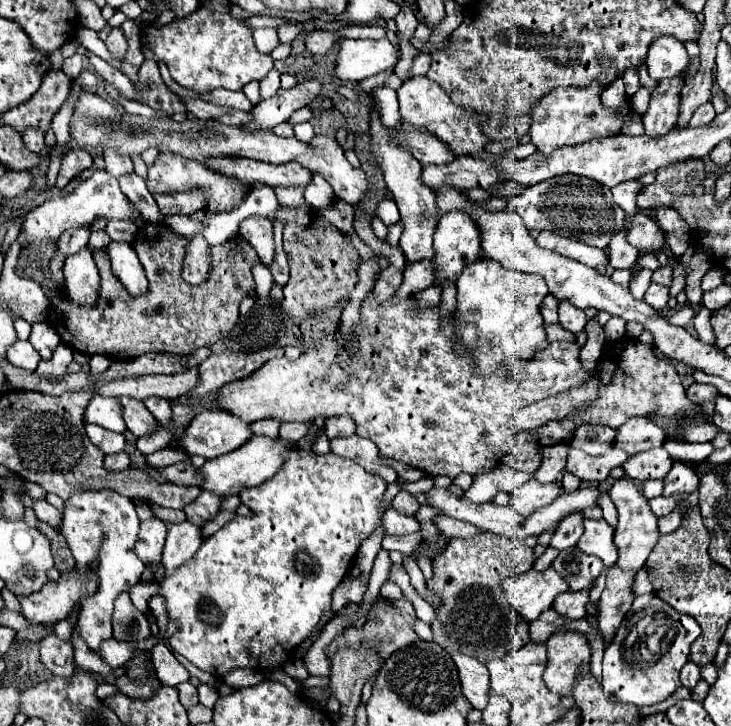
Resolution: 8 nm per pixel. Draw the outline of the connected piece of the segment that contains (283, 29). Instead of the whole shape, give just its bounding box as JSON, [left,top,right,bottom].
[276,21,318,44]

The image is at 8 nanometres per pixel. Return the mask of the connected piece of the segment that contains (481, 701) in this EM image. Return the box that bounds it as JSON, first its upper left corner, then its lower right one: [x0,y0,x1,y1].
[451,652,489,710]

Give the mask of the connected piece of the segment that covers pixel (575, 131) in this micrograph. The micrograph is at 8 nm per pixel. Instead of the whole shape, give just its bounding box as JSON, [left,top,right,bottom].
[529,84,627,154]

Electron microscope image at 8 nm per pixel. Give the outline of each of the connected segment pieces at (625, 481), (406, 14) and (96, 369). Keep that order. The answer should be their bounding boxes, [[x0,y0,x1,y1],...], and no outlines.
[[609,478,659,570],[395,4,417,42],[89,354,111,374]]

